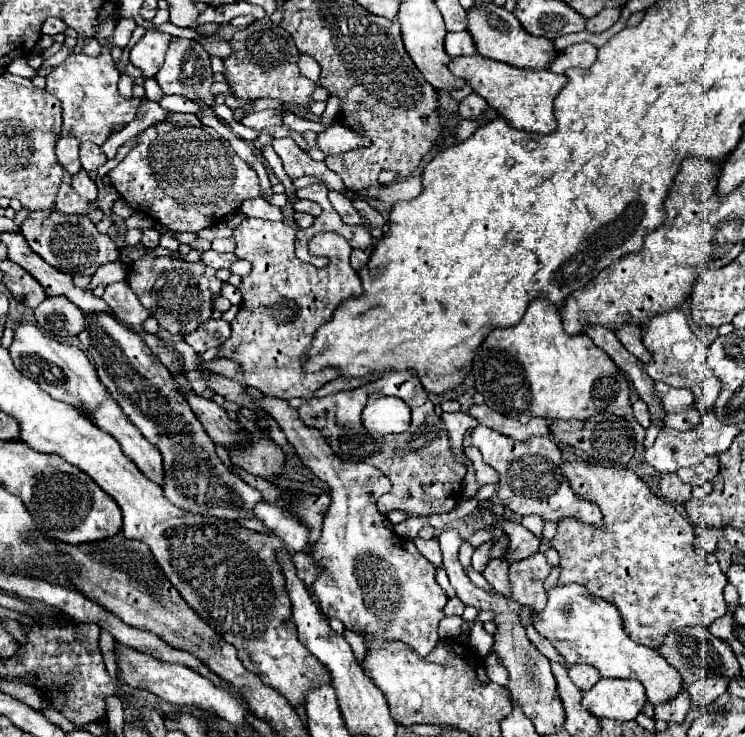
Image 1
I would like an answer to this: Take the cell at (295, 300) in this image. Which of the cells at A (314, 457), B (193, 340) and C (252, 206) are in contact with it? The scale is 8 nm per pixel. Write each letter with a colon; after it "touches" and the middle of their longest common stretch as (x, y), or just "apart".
A: touches (276, 397)
B: touches (230, 334)
C: touches (264, 219)

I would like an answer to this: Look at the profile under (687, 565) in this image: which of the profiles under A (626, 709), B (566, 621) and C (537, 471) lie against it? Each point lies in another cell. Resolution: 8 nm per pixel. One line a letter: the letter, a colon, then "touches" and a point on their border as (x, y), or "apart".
A: apart
B: touches (616, 607)
C: touches (582, 497)

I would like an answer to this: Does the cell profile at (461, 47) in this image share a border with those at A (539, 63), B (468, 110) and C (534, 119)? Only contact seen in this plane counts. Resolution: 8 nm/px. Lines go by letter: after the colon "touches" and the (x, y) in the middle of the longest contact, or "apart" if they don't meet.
A: touches (473, 41)
B: apart
C: touches (465, 55)

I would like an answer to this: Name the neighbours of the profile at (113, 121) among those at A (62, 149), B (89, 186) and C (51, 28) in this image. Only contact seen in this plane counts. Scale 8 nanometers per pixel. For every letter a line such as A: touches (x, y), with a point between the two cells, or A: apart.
A: touches (72, 136)
B: apart
C: apart

